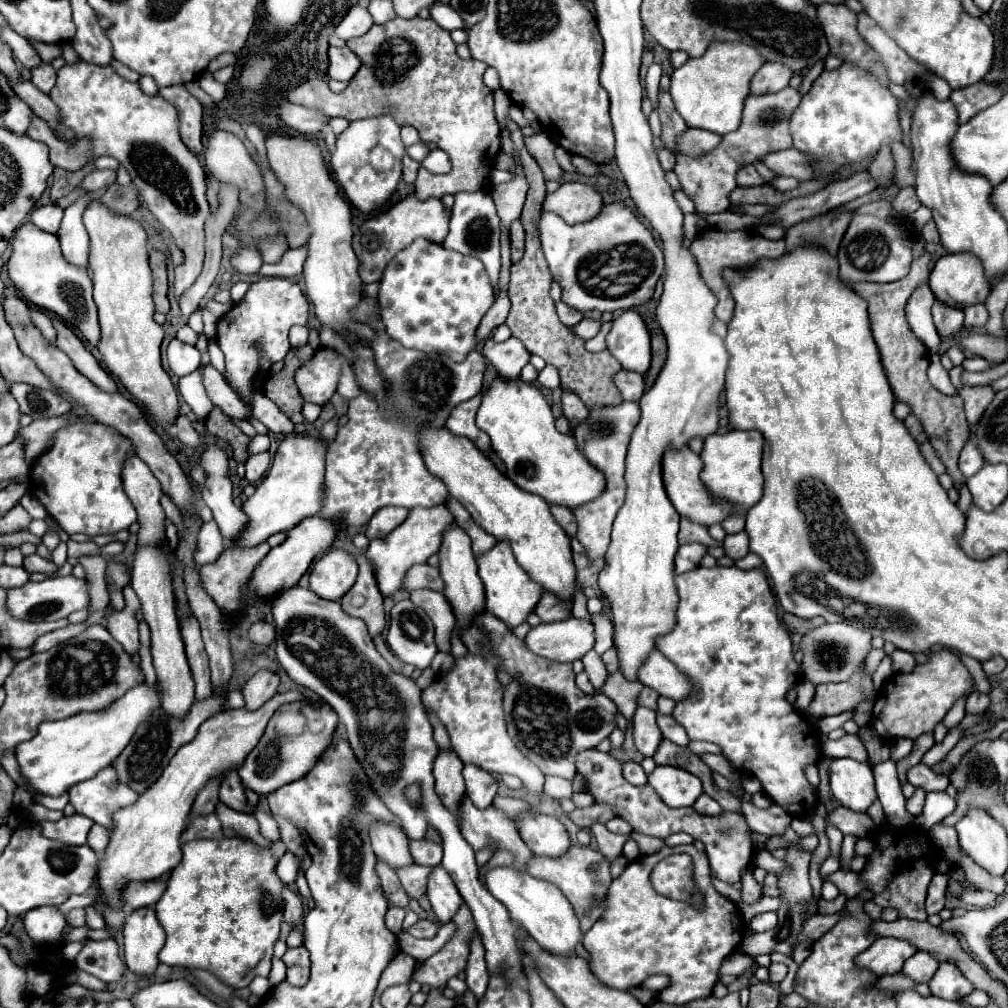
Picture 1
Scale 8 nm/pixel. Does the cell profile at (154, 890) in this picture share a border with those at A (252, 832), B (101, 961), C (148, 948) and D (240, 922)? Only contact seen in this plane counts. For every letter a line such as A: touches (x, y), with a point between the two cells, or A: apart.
A: apart
B: apart
C: touches (140, 908)
D: touches (161, 895)

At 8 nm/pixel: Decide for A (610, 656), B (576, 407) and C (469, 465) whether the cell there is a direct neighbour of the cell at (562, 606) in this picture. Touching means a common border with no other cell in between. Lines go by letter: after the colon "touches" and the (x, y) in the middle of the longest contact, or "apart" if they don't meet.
A: apart
B: apart
C: touches (557, 595)

